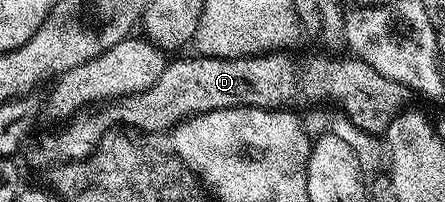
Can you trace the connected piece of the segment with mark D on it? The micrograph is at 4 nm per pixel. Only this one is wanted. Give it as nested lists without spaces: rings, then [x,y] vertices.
[[[282,50],[247,58],[193,54],[191,58],[172,59],[151,88],[105,102],[98,107],[99,116],[91,114],[87,108],[78,110],[61,130],[45,133],[33,158],[37,163],[49,163],[49,166],[87,159],[105,137],[104,131],[99,130],[101,124],[107,132],[123,124],[149,134],[168,133],[186,118],[233,107],[282,110],[294,107],[293,104],[315,106],[338,101],[340,113],[361,131],[376,136],[384,133],[391,114],[404,107],[405,88],[399,82],[382,76],[381,72],[359,58],[322,53],[293,56],[293,53]]]

